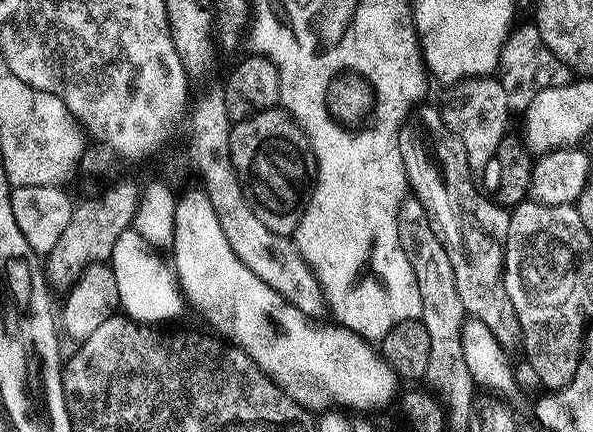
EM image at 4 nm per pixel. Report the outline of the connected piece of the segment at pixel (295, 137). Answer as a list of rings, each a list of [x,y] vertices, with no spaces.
[[[281,108],[265,110],[246,118],[243,122],[235,122],[230,126],[230,155],[236,168],[236,176],[244,188],[244,196],[256,212],[256,217],[263,222],[273,234],[293,235],[314,193],[316,181],[316,163],[314,153],[310,151],[310,140],[300,128],[300,124],[292,115]]]

